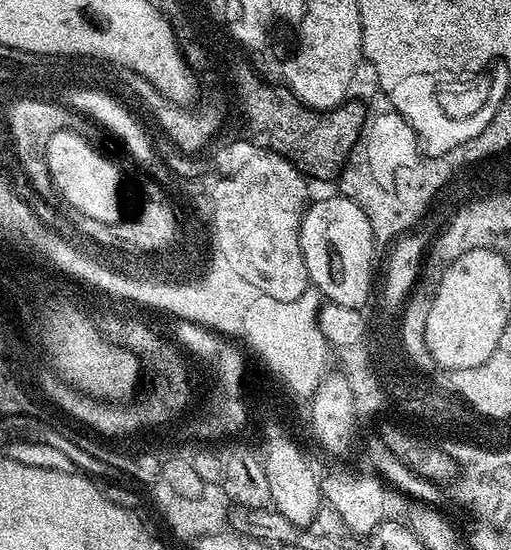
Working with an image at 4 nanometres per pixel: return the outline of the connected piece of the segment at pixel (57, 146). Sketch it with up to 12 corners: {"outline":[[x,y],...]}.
{"outline":[[73,129],[47,141],[66,205],[112,224],[124,217],[118,169]]}

